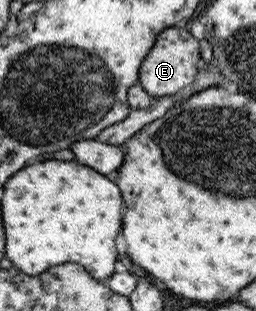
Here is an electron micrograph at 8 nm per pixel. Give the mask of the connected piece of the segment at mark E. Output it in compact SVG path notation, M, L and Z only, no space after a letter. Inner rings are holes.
M177 25L167 27L155 38L151 49L143 58L138 69L137 83L153 99L174 95L177 91L183 90L183 87L187 87L194 82L200 64L197 39Z

